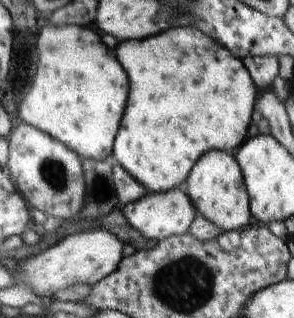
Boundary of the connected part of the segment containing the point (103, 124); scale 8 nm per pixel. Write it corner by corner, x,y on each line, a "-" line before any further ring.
47,22
39,34
37,48
37,74
33,78
33,90
29,90
23,101
21,120
49,133
86,159
110,158
129,94
125,70
89,26
56,27

